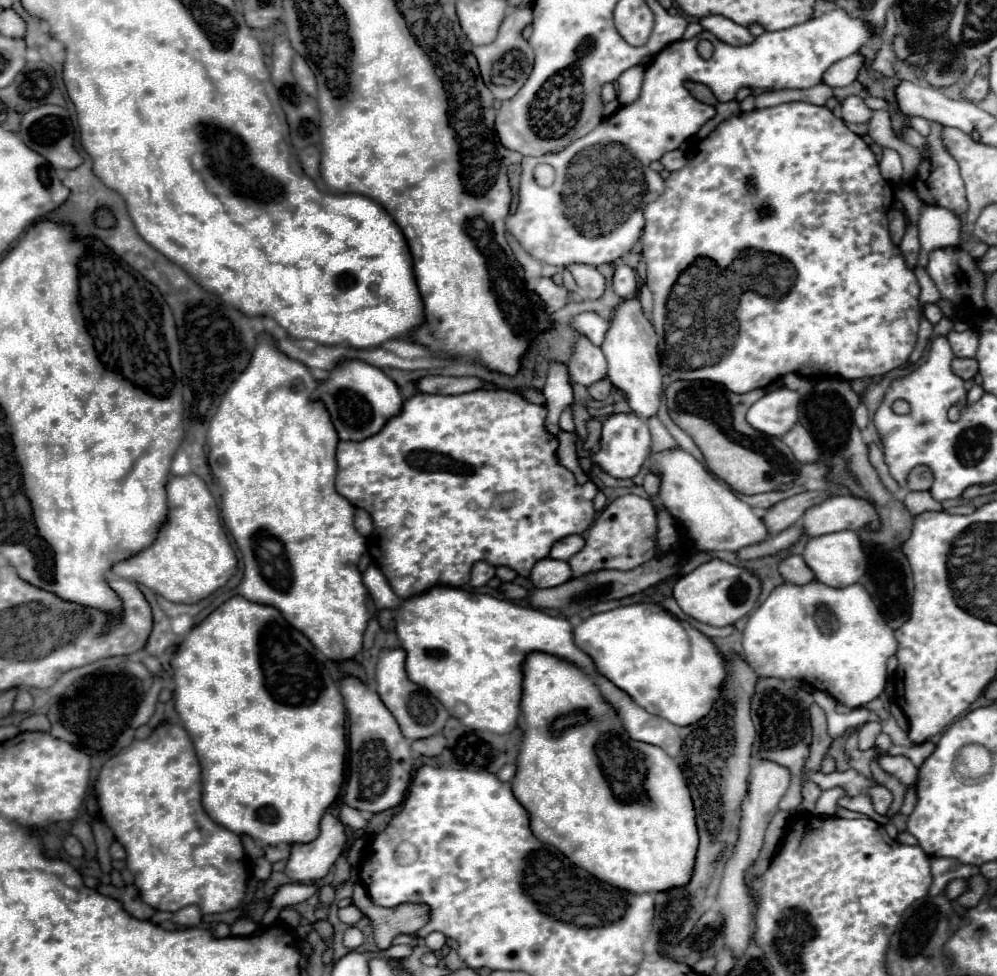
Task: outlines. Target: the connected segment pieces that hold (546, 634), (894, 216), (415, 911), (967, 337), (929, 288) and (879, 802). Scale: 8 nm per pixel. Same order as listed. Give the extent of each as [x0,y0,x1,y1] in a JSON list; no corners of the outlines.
[[397,588,681,758],[887,210,905,246],[353,882,431,950],[947,330,979,358],[915,266,939,306],[865,786,893,814]]

